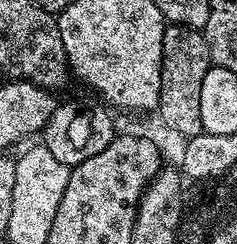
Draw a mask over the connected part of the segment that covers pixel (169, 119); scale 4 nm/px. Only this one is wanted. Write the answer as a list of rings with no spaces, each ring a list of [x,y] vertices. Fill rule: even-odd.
[[[168,25],[162,37],[162,89],[160,90],[160,106],[158,116],[172,131],[183,137],[191,137],[203,132],[202,125],[202,81],[206,78],[209,67],[213,66],[208,42],[204,39],[203,30],[195,27],[177,27]]]

